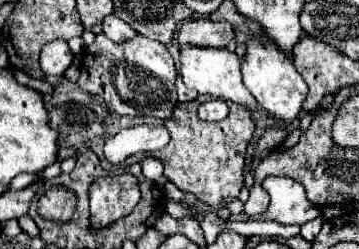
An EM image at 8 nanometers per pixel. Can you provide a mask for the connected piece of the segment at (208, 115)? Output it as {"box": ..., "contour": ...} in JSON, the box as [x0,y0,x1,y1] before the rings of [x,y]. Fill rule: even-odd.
{"box":[200,99,228,121],"contour":[[[220,99],[200,105],[200,119],[204,119],[204,121],[220,121],[226,115],[228,115],[228,107]]]}

